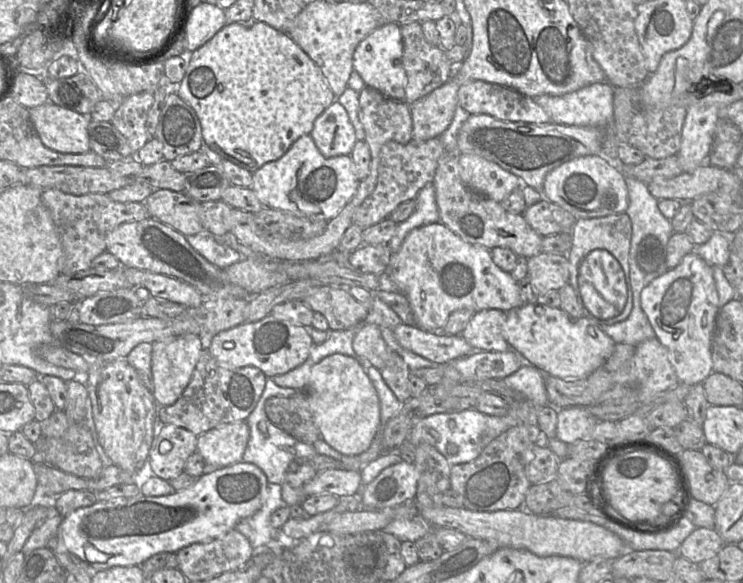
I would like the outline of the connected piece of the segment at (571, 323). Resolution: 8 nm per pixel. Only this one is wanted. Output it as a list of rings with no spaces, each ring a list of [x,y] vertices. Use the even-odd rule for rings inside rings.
[[[542,303],[523,304],[507,312],[502,335],[510,349],[524,356],[543,374],[561,379],[578,379],[589,375],[602,365],[616,344],[588,318],[575,318],[561,308]]]

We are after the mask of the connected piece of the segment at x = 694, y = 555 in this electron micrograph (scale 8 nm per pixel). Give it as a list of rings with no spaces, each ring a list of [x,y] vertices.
[[[696,528],[681,544],[677,553],[693,563],[714,556],[725,545],[715,529]]]

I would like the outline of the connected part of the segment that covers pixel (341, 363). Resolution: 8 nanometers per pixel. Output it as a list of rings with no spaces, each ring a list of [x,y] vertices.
[[[331,354],[316,363],[305,388],[314,422],[321,438],[344,455],[358,455],[366,451],[381,422],[377,391],[363,366],[353,357]]]

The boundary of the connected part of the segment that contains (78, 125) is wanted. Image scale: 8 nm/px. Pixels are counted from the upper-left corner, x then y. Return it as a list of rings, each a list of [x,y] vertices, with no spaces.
[[[46,102],[29,109],[29,117],[42,143],[60,153],[90,151],[89,117],[71,109]]]

